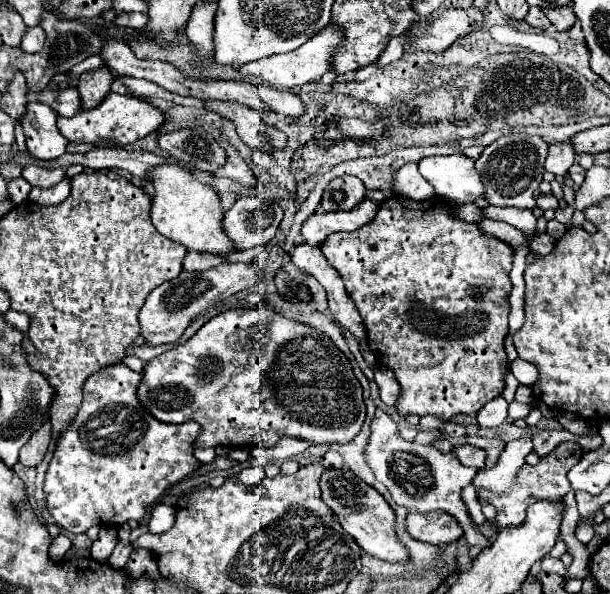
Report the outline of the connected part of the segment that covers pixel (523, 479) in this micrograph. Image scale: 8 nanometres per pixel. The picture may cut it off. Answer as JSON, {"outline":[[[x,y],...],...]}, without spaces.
{"outline":[[[564,441],[550,455],[542,457],[534,467],[522,465],[522,471],[518,471],[518,475],[514,479],[514,487],[506,495],[494,495],[492,491],[478,491],[478,499],[484,501],[484,503],[490,503],[498,511],[496,517],[494,517],[496,529],[502,531],[506,527],[520,525],[524,521],[528,505],[540,501],[540,499],[550,497],[550,501],[560,501],[570,491],[570,483],[566,479],[566,473],[580,461],[580,457],[582,457],[580,445],[574,443],[574,441]]]}

